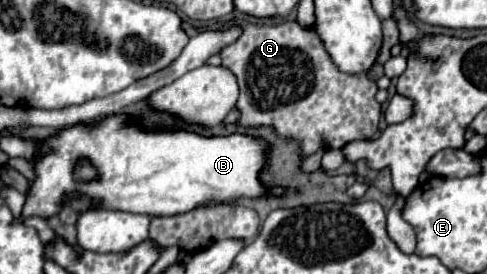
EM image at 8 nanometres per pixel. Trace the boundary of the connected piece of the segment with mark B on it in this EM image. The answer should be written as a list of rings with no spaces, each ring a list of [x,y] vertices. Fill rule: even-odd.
[[[108,117],[104,119],[102,123],[98,123],[96,127],[88,129],[88,127],[72,127],[72,129],[66,129],[62,131],[60,135],[52,137],[52,139],[44,139],[44,151],[46,151],[46,157],[42,157],[40,161],[34,163],[36,167],[36,181],[32,183],[32,189],[30,189],[30,195],[26,199],[26,205],[24,205],[24,215],[22,217],[30,217],[30,215],[38,215],[38,217],[52,217],[60,211],[62,207],[62,195],[64,193],[70,193],[70,191],[76,191],[76,193],[86,193],[94,199],[98,199],[98,207],[104,207],[104,209],[120,209],[120,211],[130,211],[130,213],[146,213],[146,215],[152,215],[152,217],[170,217],[170,215],[180,215],[180,213],[188,213],[196,207],[206,207],[206,205],[214,205],[214,203],[230,203],[238,197],[260,197],[266,191],[266,187],[258,181],[258,173],[262,171],[264,167],[264,151],[266,151],[266,143],[262,139],[252,139],[252,137],[246,137],[246,135],[228,135],[228,137],[202,137],[202,135],[196,135],[196,133],[190,133],[190,131],[154,131],[154,133],[148,133],[148,131],[142,131],[136,123],[132,123],[128,117]],[[80,157],[88,157],[96,167],[98,167],[98,179],[92,181],[92,183],[76,183],[74,177],[72,177],[72,169],[74,169],[74,163],[80,159]]]

